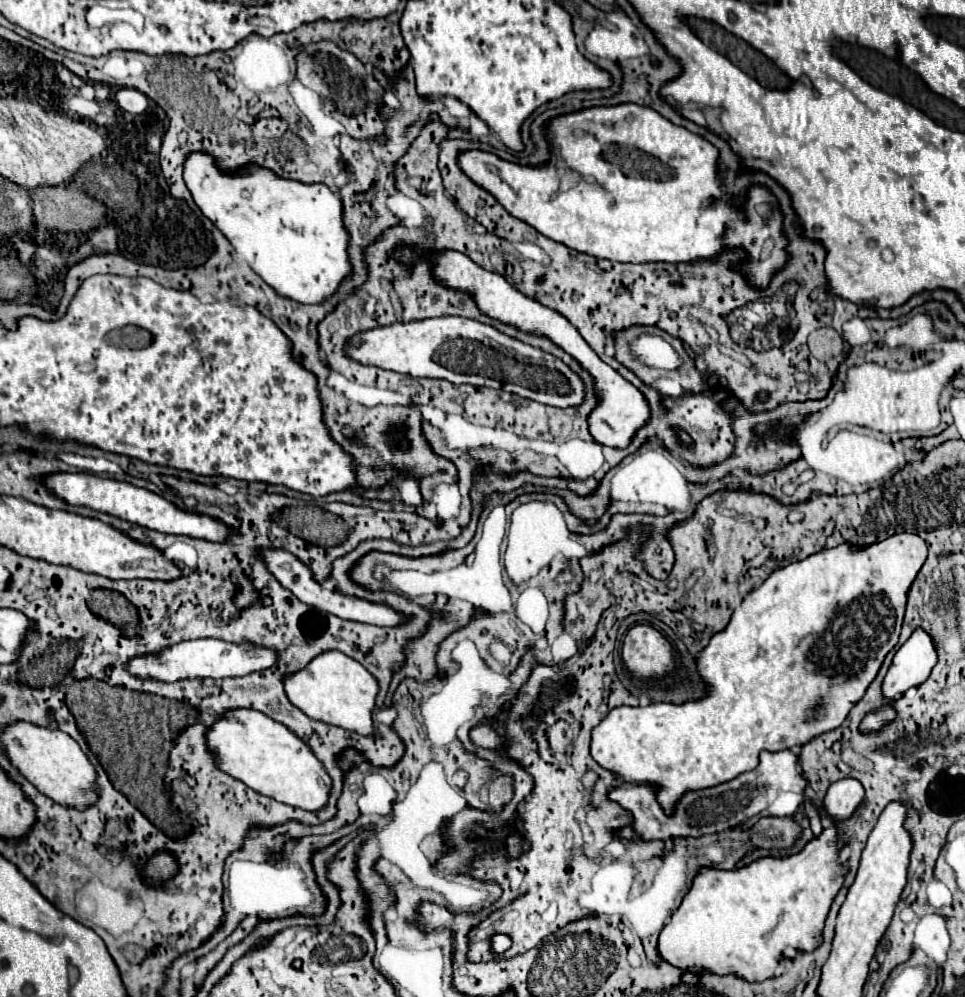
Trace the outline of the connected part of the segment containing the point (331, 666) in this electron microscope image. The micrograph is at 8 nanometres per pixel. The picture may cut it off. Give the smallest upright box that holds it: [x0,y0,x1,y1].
[284,651,378,737]

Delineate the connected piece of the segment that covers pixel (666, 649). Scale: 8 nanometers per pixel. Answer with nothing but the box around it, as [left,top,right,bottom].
[622,625,674,677]

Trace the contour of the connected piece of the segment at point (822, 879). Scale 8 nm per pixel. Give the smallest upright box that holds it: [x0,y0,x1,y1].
[660,779,864,981]

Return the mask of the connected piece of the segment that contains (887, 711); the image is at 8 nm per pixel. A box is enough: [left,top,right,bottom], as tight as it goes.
[860,705,896,731]

